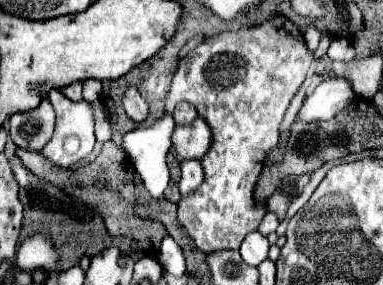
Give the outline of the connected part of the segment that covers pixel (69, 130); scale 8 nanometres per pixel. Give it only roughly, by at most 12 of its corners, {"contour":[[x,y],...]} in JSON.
{"contour":[[48,92],[56,130],[40,154],[60,168],[96,144],[94,110]]}

